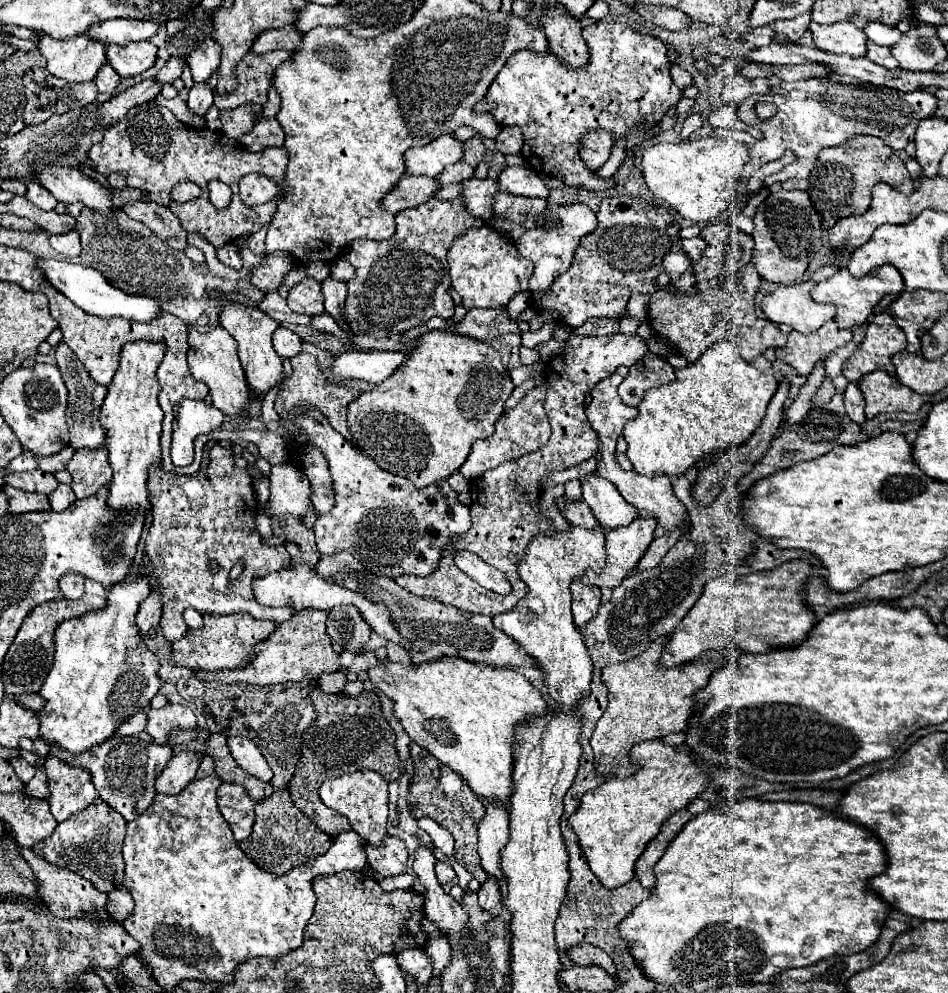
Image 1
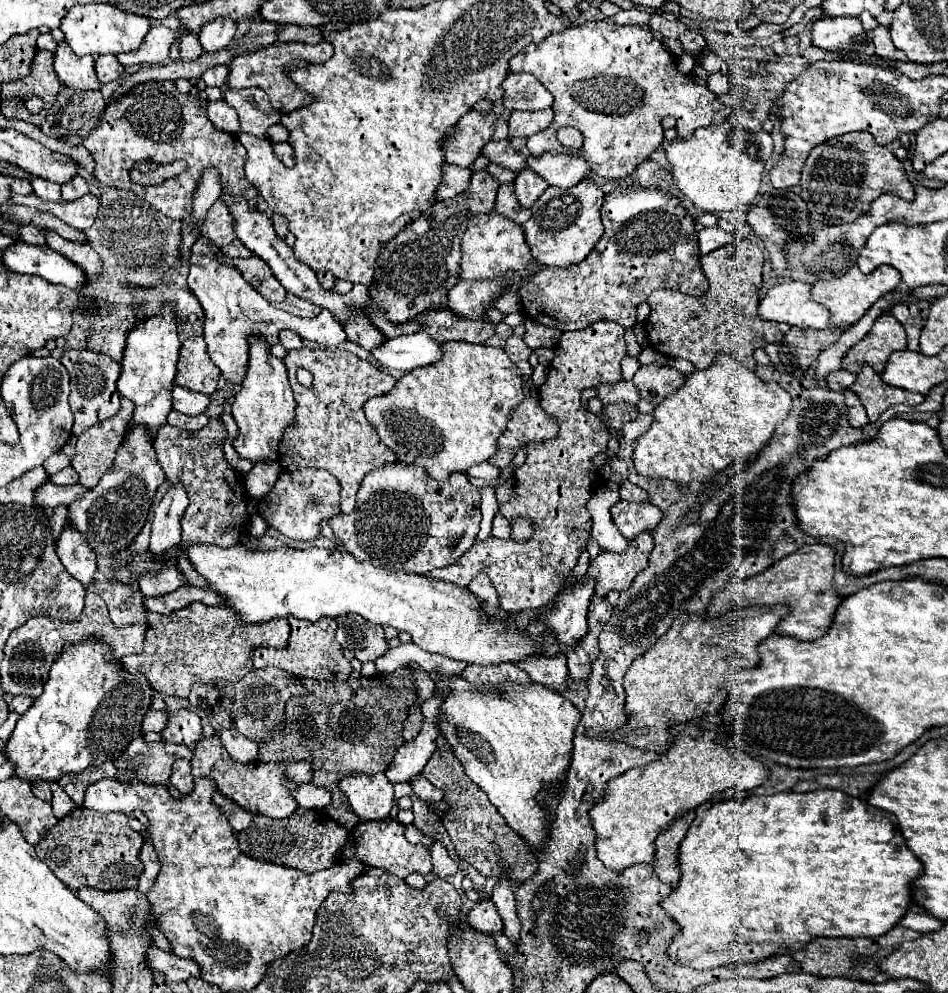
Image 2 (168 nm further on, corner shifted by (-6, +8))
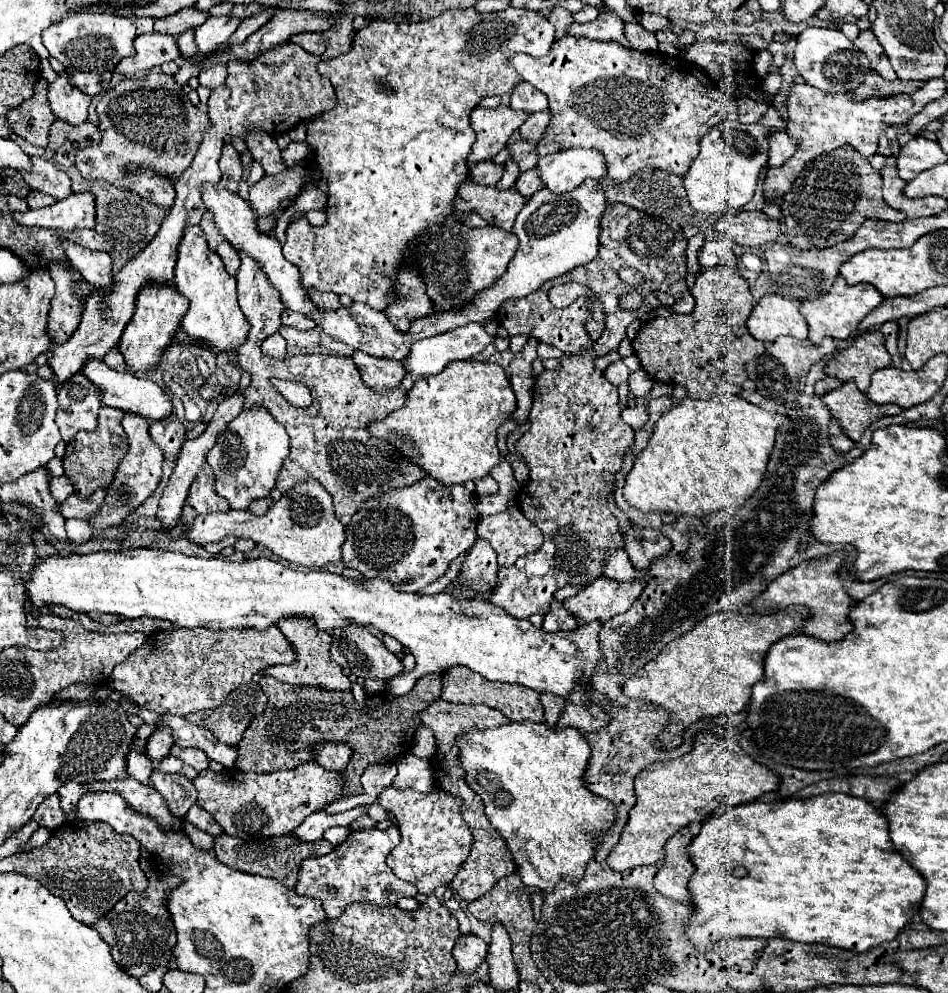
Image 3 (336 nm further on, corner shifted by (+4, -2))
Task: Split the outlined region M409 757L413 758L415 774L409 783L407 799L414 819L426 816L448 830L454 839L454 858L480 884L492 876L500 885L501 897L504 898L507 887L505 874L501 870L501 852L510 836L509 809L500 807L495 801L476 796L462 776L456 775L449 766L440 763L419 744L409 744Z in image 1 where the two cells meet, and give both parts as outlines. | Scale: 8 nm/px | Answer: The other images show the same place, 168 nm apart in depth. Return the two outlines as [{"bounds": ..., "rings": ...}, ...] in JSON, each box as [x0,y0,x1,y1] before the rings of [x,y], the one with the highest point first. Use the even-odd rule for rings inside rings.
[{"bounds":[407,744,488,884],"rings":[[[409,744],[409,757],[413,758],[415,774],[409,783],[407,799],[414,819],[426,816],[448,830],[454,839],[454,858],[480,884],[484,884],[488,875],[481,867],[477,846],[478,826],[486,814],[483,799],[470,791],[462,776],[456,775],[456,772],[453,772],[449,766],[440,763],[435,756],[419,744]]]},{"bounds":[478,799,509,897],"rings":[[[483,799],[484,807],[486,808],[486,814],[480,820],[478,826],[478,854],[480,857],[480,864],[483,870],[486,871],[488,876],[492,876],[500,885],[501,897],[507,895],[507,887],[505,883],[505,874],[501,870],[501,852],[504,849],[505,844],[509,840],[509,809],[500,807],[495,801],[488,801]]]}]

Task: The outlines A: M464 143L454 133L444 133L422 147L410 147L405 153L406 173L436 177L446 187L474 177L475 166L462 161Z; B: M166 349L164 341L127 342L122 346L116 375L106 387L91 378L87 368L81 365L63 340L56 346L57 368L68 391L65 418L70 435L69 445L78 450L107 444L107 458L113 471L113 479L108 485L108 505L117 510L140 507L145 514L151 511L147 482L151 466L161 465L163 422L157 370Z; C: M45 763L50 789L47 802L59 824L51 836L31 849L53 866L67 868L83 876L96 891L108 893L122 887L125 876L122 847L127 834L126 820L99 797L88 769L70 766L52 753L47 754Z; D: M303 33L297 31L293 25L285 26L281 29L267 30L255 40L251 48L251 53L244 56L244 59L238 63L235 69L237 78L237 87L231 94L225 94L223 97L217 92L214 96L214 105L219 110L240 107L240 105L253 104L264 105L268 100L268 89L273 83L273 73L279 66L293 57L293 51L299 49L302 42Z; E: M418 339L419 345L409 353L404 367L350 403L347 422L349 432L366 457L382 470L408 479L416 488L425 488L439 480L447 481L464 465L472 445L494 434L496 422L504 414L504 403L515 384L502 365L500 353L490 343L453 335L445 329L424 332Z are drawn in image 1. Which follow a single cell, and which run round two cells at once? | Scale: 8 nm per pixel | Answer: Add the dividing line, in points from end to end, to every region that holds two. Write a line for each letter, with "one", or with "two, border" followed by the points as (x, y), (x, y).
A: two, border (461, 160), (449, 164), (436, 177)
B: two, border (108, 387), (98, 415), (99, 423), (105, 431), (105, 442)
C: two, border (98, 797), (84, 809), (77, 811), (59, 823)
D: two, border (292, 51), (274, 49), (264, 53), (251, 53)
E: one

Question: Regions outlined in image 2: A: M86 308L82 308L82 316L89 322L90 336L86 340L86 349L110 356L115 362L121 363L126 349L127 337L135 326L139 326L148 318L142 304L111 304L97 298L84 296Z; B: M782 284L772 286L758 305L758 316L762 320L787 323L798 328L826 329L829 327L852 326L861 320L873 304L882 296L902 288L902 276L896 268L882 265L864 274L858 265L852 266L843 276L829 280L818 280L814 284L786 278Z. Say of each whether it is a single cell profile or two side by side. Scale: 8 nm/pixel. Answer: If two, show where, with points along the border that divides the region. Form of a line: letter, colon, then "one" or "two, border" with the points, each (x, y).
A: one
B: two, border (811, 284), (810, 297), (820, 303), (830, 313), (830, 326)

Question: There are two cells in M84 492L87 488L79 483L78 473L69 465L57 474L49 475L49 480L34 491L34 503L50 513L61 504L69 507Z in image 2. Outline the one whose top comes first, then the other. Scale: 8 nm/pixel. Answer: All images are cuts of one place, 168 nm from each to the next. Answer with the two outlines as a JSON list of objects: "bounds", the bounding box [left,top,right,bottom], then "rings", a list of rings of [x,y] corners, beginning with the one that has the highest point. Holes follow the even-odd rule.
[{"bounds":[49,465,79,485],"rings":[[[71,465],[60,470],[57,474],[49,475],[49,480],[57,485],[73,485],[79,483],[78,473],[74,471]]]},{"bounds":[34,480,87,513],"rings":[[[48,480],[45,484],[41,484],[37,491],[34,491],[34,503],[35,506],[50,513],[61,504],[69,507],[69,504],[73,504],[74,500],[84,495],[84,492],[87,492],[87,488],[80,483],[57,485]]]}]

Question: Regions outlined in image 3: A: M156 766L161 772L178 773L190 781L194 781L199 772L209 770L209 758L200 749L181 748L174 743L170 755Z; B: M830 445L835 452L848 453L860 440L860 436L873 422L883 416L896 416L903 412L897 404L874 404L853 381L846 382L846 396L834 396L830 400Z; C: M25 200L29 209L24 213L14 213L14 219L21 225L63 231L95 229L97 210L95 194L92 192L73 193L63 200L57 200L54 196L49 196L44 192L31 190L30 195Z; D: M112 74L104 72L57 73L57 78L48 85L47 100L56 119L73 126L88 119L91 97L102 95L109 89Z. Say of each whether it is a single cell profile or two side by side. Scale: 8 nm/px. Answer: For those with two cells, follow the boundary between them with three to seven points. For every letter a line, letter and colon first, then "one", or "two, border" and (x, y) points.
A: two, border (170, 755), (174, 755), (181, 761), (191, 765), (198, 773)
B: two, border (832, 419), (842, 431), (855, 442)
C: two, border (57, 201), (51, 205), (29, 209)
D: two, border (69, 73), (68, 81), (91, 96)

